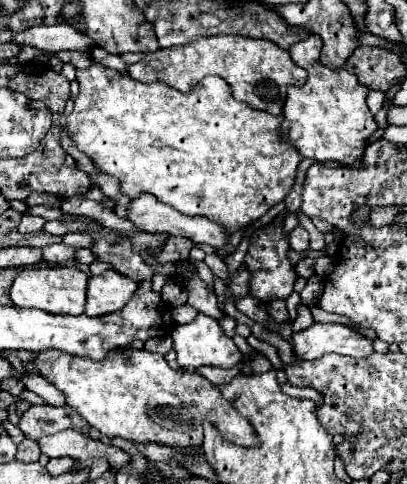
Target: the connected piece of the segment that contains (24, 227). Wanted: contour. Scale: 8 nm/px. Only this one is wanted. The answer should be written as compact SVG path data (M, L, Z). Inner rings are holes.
M23 215L21 223L19 223L19 233L37 233L41 231L45 225L45 219L43 217L33 217L33 215Z

